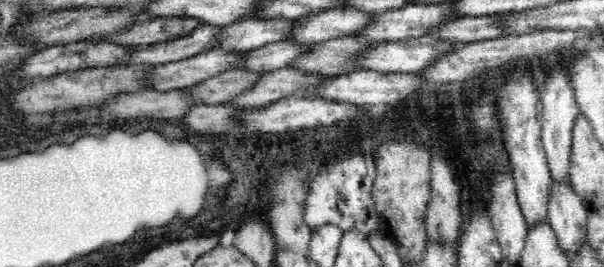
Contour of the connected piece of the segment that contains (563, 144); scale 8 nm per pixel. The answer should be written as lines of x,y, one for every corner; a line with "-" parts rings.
554,68
548,74
539,98
542,102
541,142
546,153
552,180
558,181
558,183
570,181
569,156
571,155
572,131
580,107
571,86
571,78
564,69

